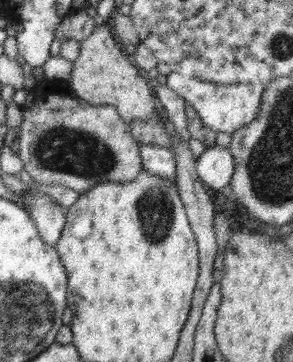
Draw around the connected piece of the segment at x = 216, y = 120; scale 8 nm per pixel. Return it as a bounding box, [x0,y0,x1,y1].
[165,72,265,134]

